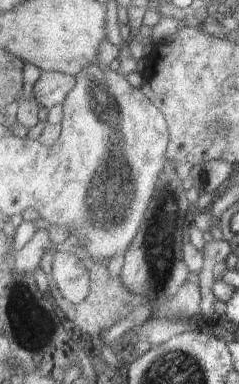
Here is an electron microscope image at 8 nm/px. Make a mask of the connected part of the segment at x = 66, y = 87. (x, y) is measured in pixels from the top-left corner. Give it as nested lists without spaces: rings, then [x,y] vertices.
[[[42,72],[33,87],[33,95],[40,107],[50,109],[63,104],[68,94],[76,87],[76,77],[64,72]]]

